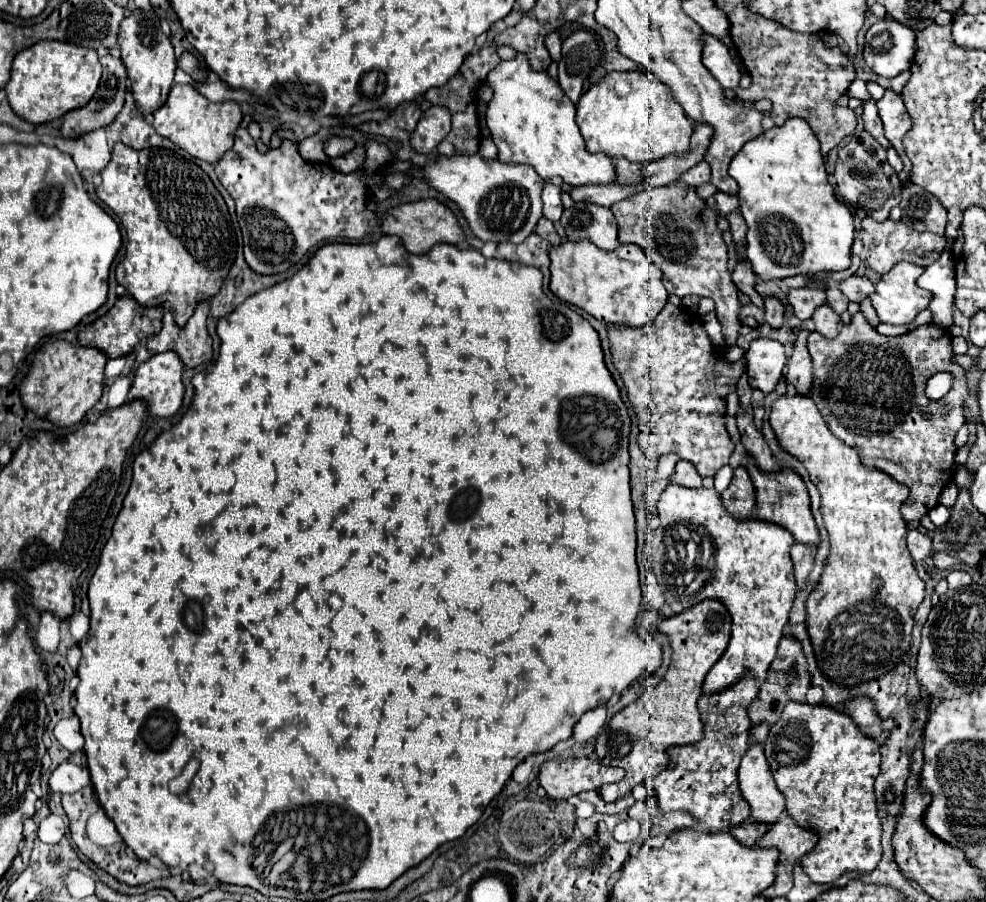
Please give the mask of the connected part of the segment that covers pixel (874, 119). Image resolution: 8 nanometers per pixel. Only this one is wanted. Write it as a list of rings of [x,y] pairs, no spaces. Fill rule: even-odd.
[[[869,100],[863,104],[863,124],[865,124],[865,130],[881,144],[885,146],[885,150],[889,148],[889,142],[887,138],[883,136],[883,126],[881,126],[881,118],[877,114],[877,106],[875,106],[875,100]]]

